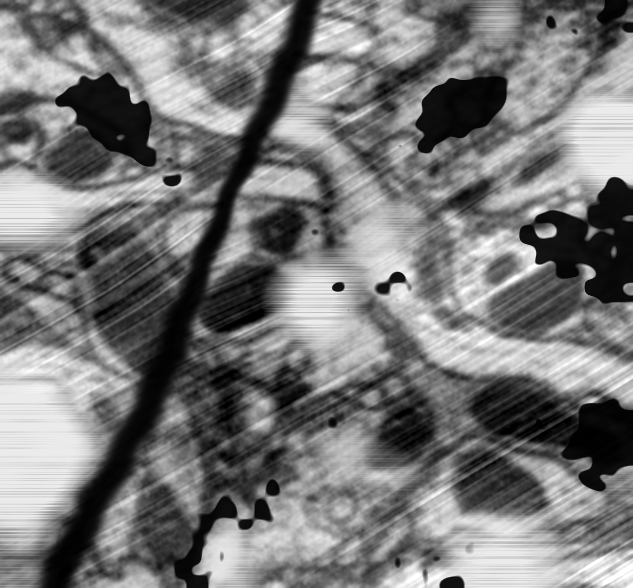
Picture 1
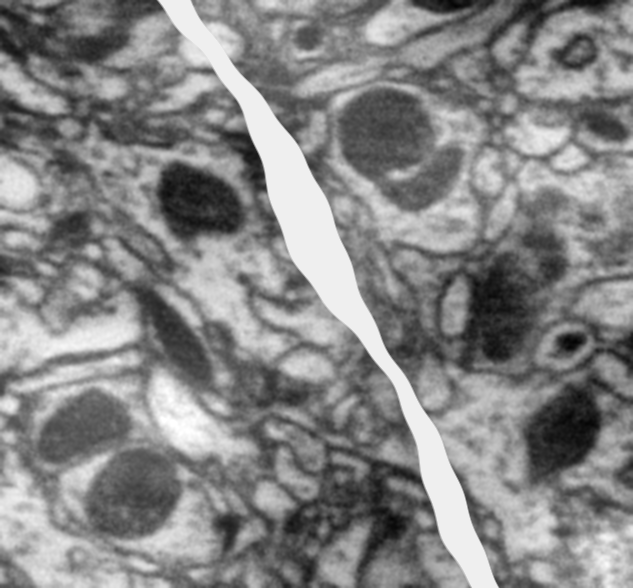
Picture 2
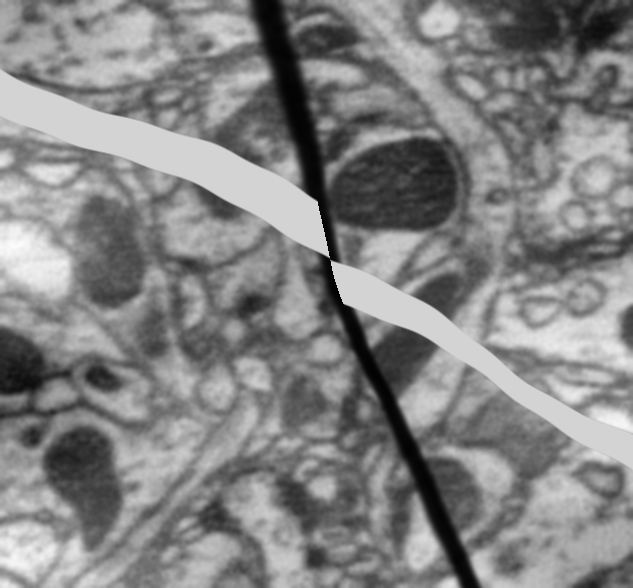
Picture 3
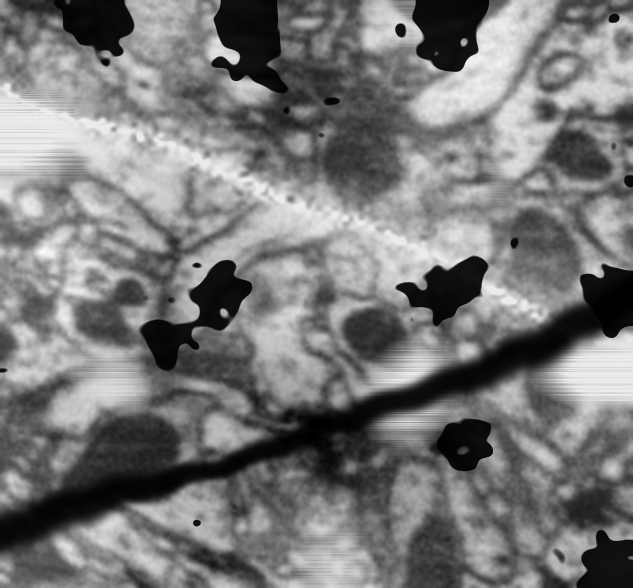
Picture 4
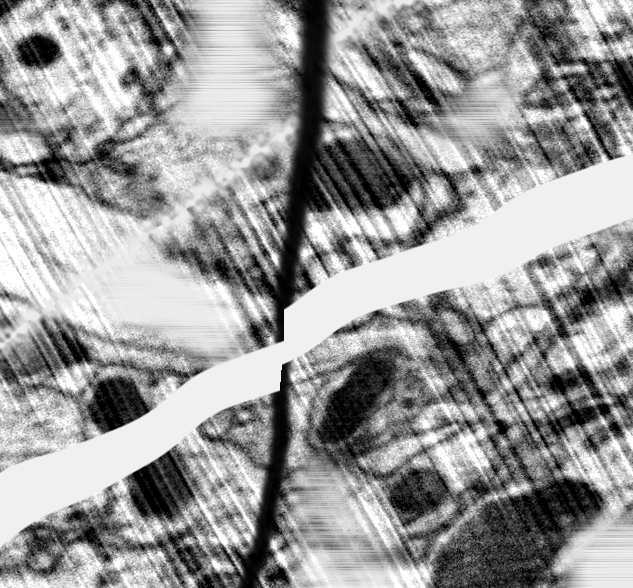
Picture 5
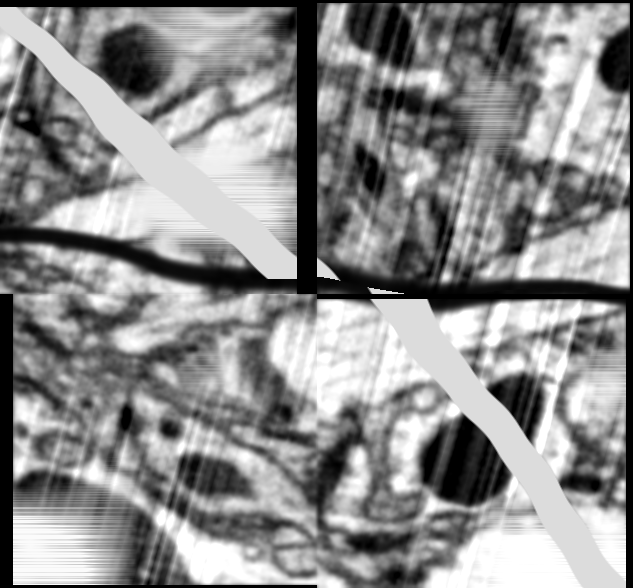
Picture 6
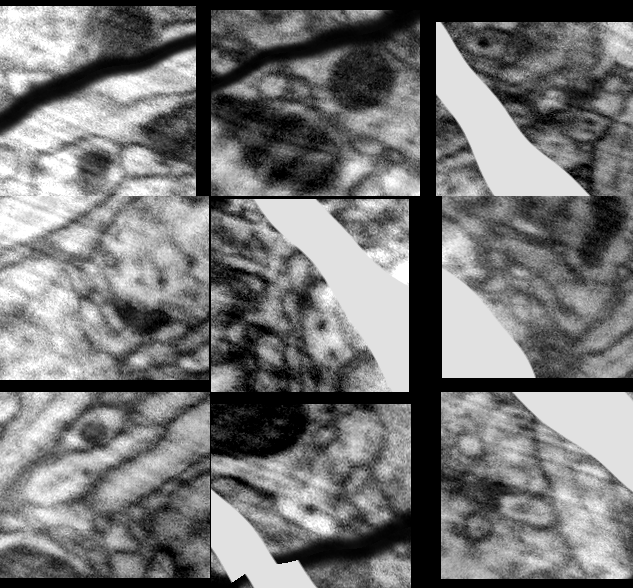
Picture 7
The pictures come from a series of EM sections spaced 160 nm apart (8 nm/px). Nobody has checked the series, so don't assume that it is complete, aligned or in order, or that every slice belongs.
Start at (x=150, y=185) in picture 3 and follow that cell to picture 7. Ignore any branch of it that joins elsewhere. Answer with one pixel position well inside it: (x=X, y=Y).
(x=98, y=332)

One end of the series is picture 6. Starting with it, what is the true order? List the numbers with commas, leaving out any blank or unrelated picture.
6, 5, 7, 3, 2, 4, 1

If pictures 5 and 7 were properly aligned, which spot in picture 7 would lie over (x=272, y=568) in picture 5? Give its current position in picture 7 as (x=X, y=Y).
(x=301, y=364)

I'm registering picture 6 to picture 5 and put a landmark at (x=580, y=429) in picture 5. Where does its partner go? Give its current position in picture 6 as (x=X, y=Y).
(x=37, y=409)

